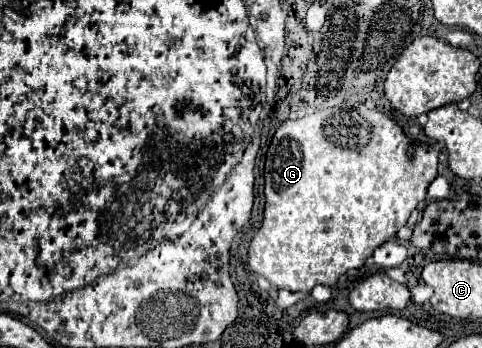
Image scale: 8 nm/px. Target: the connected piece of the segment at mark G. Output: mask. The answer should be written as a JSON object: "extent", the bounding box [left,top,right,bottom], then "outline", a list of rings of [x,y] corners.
{"extent":[248,104,438,294],"outline":[[[336,104],[324,110],[318,110],[306,118],[298,120],[286,120],[272,136],[272,142],[266,152],[266,164],[264,164],[264,196],[266,196],[266,208],[264,208],[264,220],[260,230],[254,234],[248,246],[248,266],[252,272],[264,276],[274,288],[288,288],[292,292],[310,294],[316,284],[334,286],[342,274],[346,274],[350,268],[360,268],[368,256],[372,256],[374,248],[384,244],[384,240],[390,240],[396,236],[398,228],[406,224],[412,210],[426,198],[428,184],[438,176],[438,152],[432,146],[426,144],[412,144],[408,136],[402,132],[402,128],[382,114],[376,108],[370,108],[366,104]]]}

